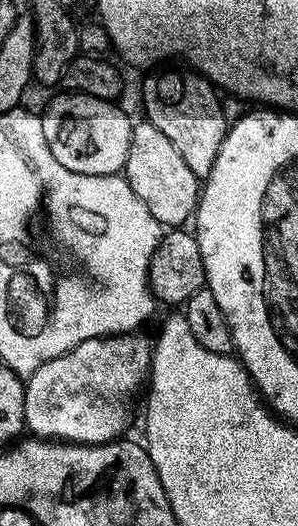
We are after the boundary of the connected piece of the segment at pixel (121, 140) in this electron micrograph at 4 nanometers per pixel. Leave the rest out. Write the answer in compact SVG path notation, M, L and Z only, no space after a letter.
M66 91L63 94L63 97L56 98L47 107L46 113L41 114L44 139L48 143L52 155L56 155L56 163L60 163L60 167L80 175L121 174L126 168L128 143L132 143L132 131L134 130L129 115L121 109L121 104L113 101L101 101L95 97L73 91Z

